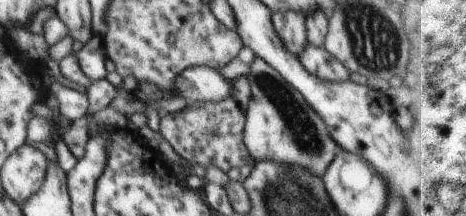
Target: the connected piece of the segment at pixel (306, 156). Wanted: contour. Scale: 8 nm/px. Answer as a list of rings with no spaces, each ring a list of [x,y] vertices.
[[[262,58],[254,59],[245,77],[250,84],[251,98],[246,110],[243,142],[254,161],[269,159],[288,166],[302,166],[314,176],[322,177],[334,160],[338,146],[330,138],[324,120],[320,120],[312,106]]]

